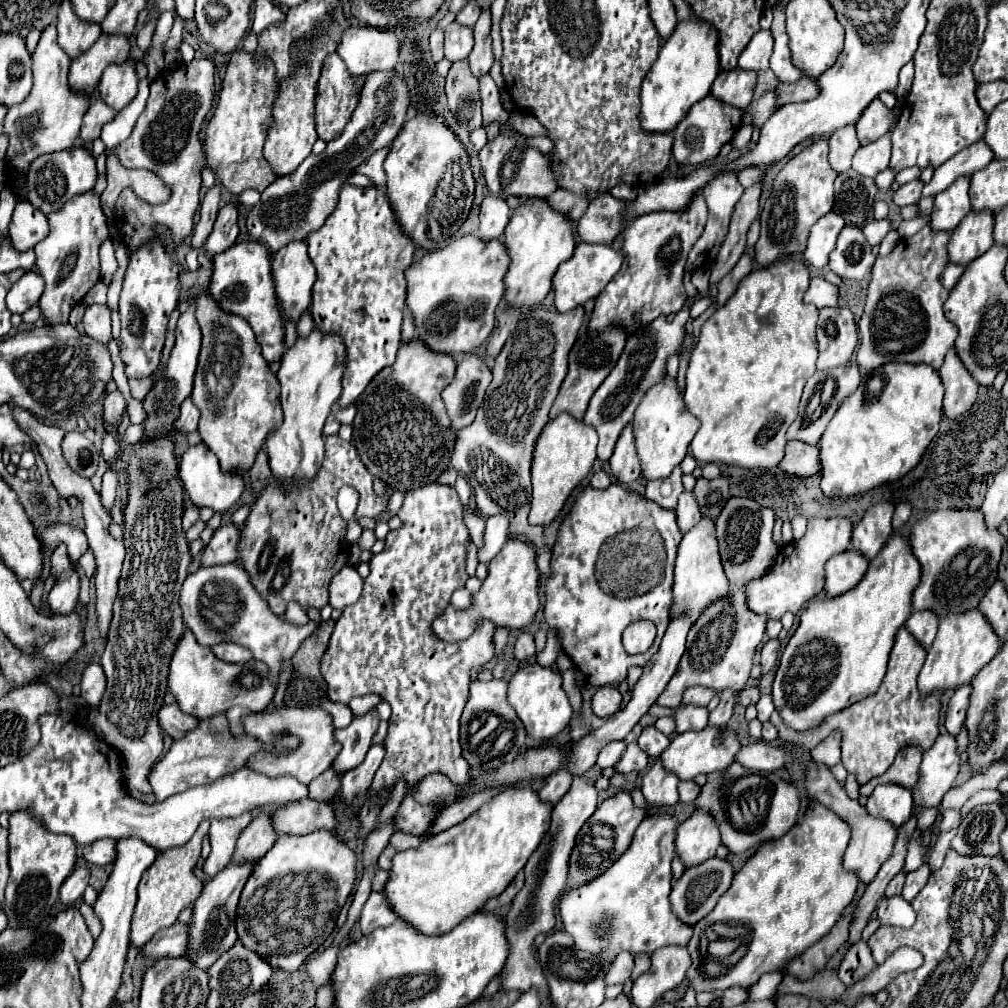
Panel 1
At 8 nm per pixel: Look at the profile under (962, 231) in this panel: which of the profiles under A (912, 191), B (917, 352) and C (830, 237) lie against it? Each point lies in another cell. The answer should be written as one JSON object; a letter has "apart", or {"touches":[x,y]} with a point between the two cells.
{"A":"apart","B":{"touches":[946,248]},"C":"apart"}

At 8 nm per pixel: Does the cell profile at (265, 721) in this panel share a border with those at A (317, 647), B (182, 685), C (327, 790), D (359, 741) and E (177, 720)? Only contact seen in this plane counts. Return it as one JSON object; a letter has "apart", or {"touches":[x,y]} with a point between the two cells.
{"A":{"touches":[301,707]},"B":{"touches":[255,712]},"C":{"touches":[320,774]},"D":{"touches":[338,743]},"E":"apart"}

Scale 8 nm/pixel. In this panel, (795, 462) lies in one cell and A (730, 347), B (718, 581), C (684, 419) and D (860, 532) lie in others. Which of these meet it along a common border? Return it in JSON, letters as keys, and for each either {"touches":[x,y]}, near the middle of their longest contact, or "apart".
{"A":{"touches":[783,455]},"B":"apart","C":"apart","D":"apart"}

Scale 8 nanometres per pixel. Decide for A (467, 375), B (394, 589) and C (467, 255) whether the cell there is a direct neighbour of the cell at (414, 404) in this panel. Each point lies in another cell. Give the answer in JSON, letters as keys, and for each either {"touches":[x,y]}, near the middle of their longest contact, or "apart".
{"A":{"touches":[444,402]},"B":{"touches":[421,487]},"C":{"touches":[432,350]}}

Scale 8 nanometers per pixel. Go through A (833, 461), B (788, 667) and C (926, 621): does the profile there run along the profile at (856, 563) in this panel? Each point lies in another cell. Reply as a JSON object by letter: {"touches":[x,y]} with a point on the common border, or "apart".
{"A":"apart","B":{"touches":[849,589]},"C":"apart"}

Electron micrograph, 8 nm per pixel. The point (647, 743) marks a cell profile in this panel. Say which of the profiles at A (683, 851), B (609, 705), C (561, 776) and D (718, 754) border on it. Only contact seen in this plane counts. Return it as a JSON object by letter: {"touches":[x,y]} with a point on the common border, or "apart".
{"A":"apart","B":"apart","C":"apart","D":{"touches":[666,747]}}

